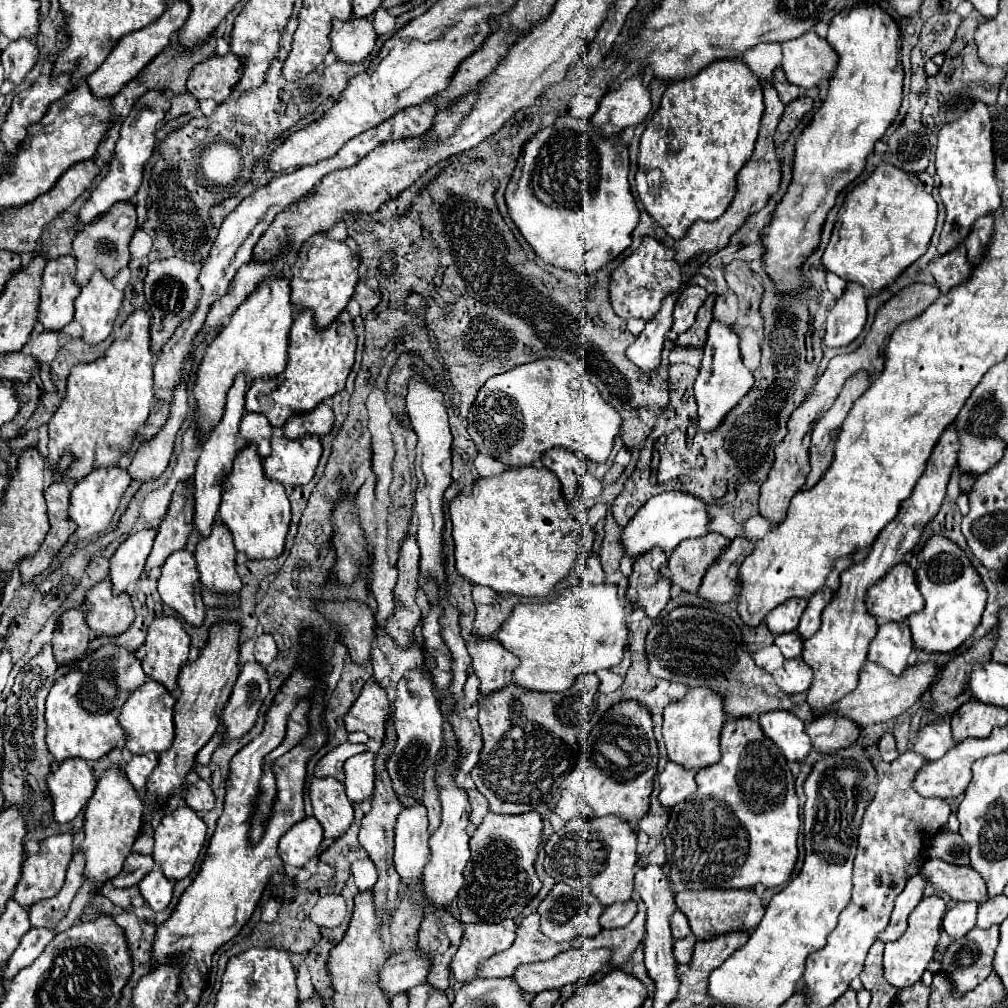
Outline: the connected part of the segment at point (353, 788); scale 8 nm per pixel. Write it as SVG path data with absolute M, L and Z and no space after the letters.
M363 751L345 761L345 793L351 801L363 801L373 795L375 753Z

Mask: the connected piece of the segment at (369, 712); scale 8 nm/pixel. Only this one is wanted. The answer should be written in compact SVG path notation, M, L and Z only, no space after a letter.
M367 679L363 685L359 697L351 705L351 709L345 715L345 729L351 731L363 731L373 741L383 741L385 737L385 721L391 713L389 701L385 697L385 689L375 683L375 679Z

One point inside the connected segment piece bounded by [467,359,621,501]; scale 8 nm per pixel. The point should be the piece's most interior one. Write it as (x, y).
(517, 416)

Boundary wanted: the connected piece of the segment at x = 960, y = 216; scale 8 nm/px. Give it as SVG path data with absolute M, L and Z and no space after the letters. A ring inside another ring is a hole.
M981 101L973 103L973 107L957 121L943 125L939 131L935 165L939 175L939 197L945 203L947 217L941 233L941 241L937 245L935 259L943 257L951 249L957 249L973 229L973 221L995 213L1001 205L999 181L995 177L995 151L993 151L993 123L987 105ZM951 231L957 231L957 237L949 237Z

